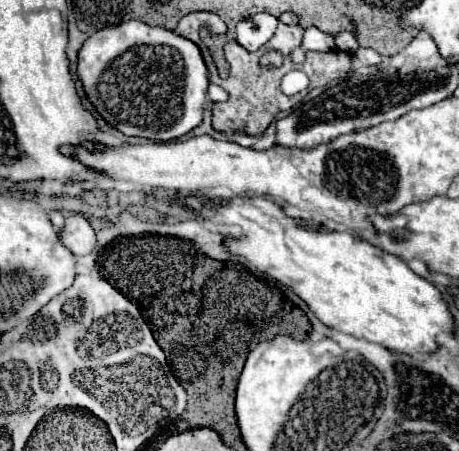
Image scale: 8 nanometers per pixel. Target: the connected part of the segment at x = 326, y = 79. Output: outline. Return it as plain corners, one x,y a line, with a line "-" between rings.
331,50
331,52
307,52
305,64
301,64
301,70
309,76
311,84
307,92
313,88
325,86
335,78
345,78
353,70
353,58
347,52

